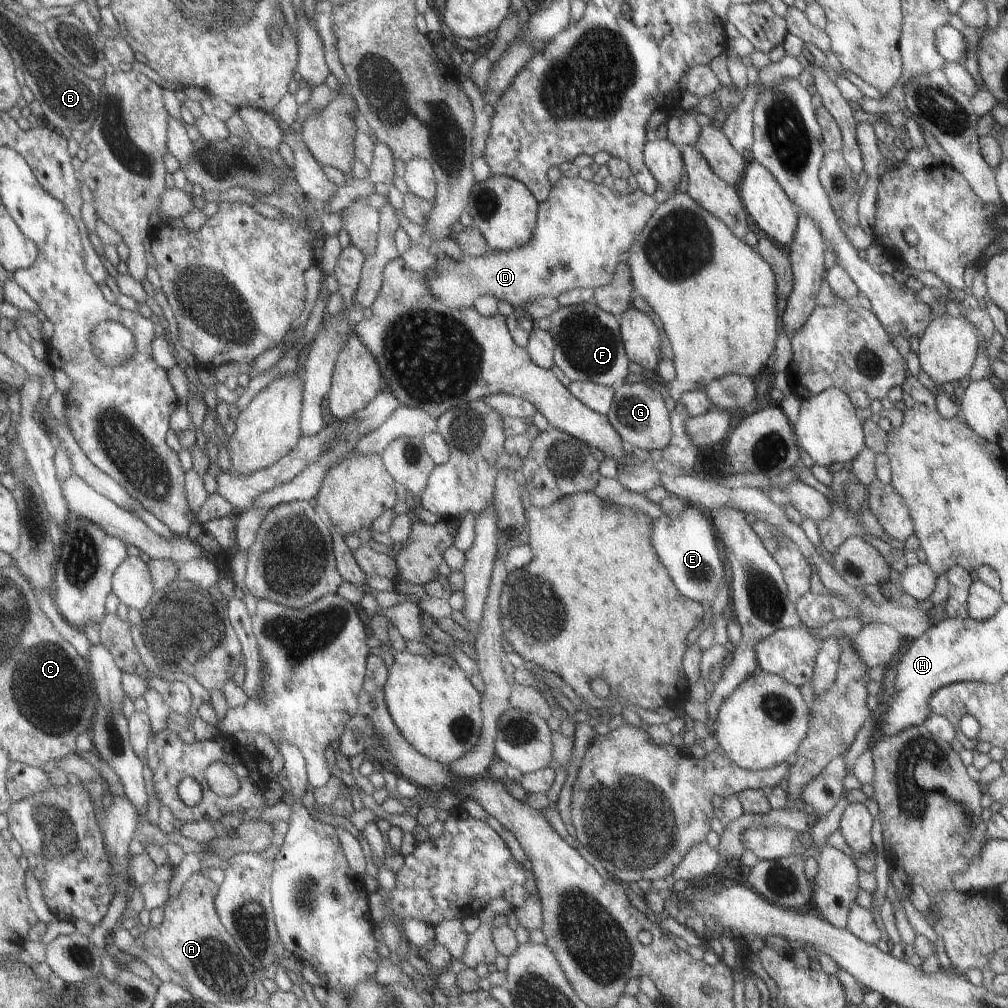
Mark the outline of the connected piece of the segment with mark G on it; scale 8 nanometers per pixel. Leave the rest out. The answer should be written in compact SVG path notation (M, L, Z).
M644 383L617 385L614 400L606 414L618 436L628 446L642 450L662 450L672 438L671 418L666 409L663 390L651 389Z

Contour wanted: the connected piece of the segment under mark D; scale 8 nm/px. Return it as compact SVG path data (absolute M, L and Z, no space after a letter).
M562 175L562 178L551 185L548 198L539 203L538 222L530 243L510 252L488 250L482 256L470 256L464 252L462 260L454 260L452 256L450 260L438 259L432 267L436 268L436 272L428 278L432 292L456 308L475 308L474 302L480 296L492 294L498 300L508 302L515 310L520 310L524 304L544 296L558 298L562 292L573 288L600 288L612 282L616 267L627 262L632 242L636 240L636 236L640 236L642 228L648 224L659 204L653 195L644 194L640 189L624 195L580 176L568 178Z

